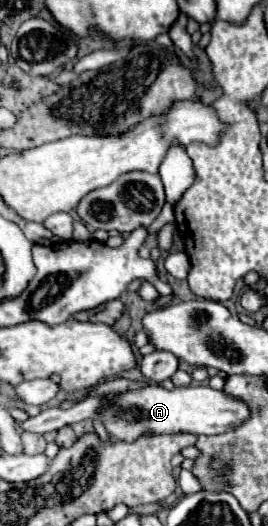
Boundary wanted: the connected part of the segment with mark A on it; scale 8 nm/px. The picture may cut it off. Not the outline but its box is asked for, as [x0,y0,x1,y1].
[100,385,250,441]

